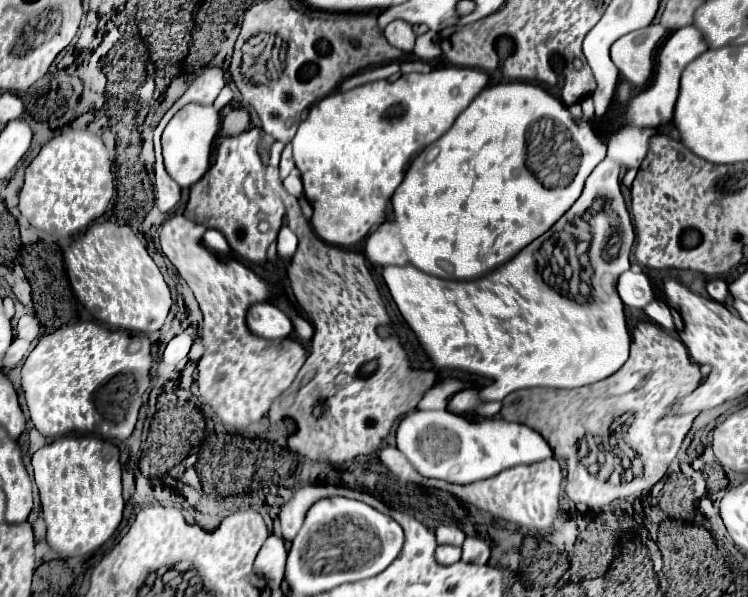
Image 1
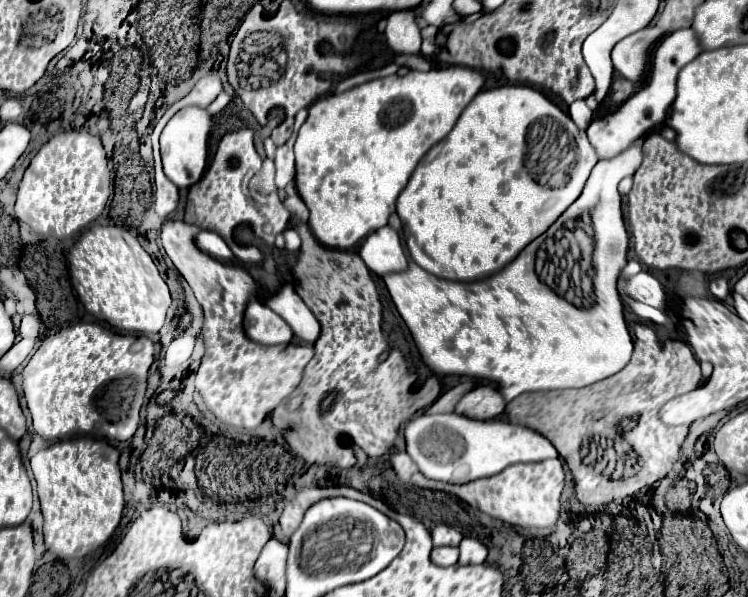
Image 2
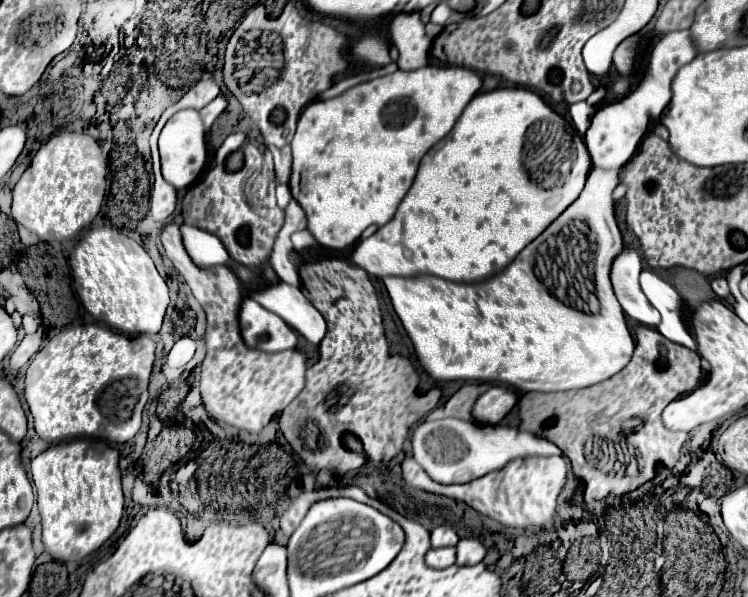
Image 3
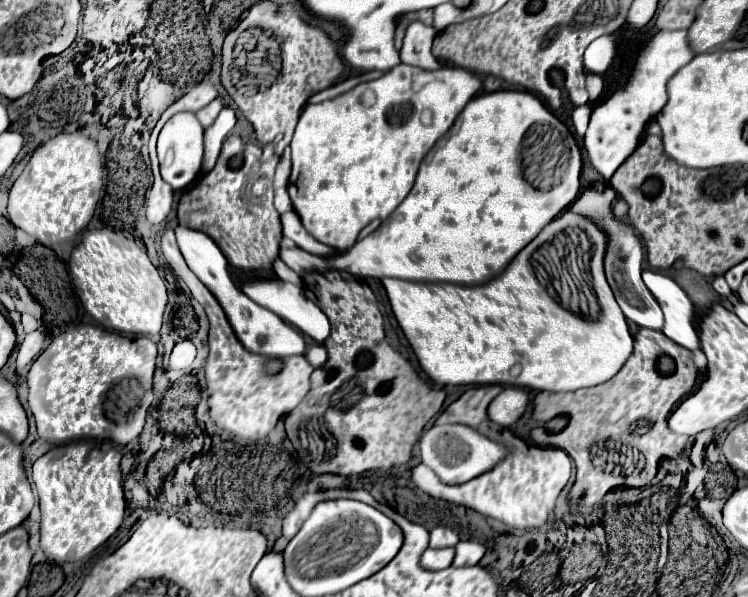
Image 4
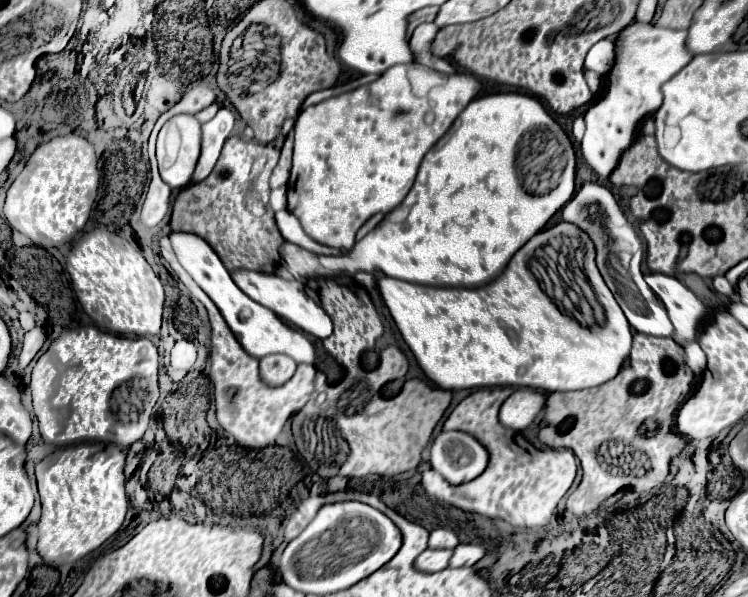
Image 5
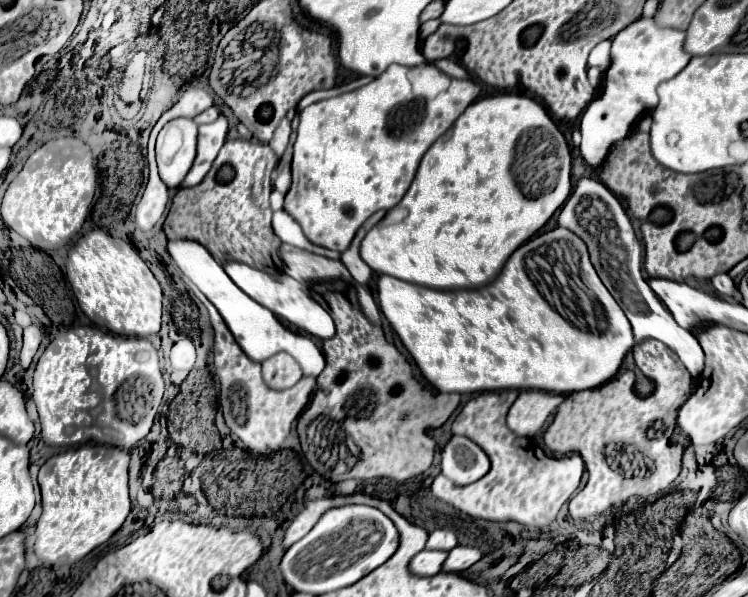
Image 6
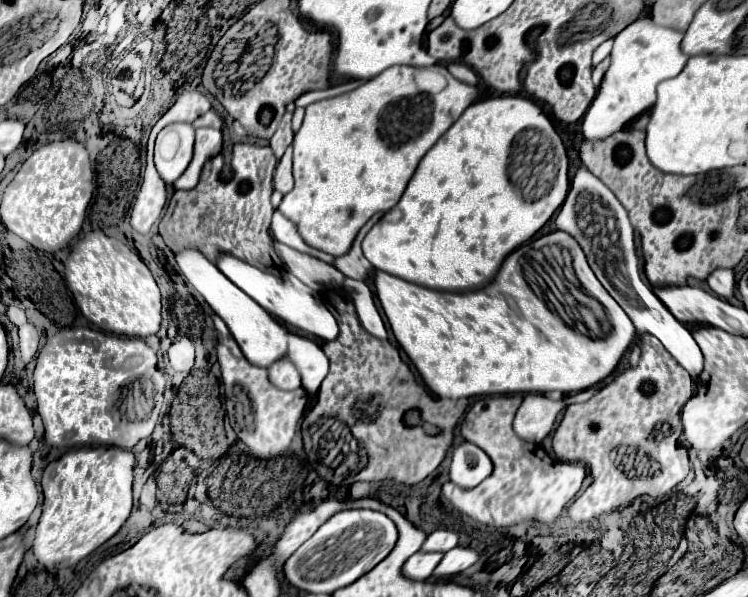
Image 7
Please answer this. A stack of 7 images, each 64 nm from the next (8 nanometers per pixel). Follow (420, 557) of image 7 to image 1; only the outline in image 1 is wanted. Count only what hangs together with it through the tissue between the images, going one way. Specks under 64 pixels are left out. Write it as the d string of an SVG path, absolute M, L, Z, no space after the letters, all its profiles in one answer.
M438 546L436 548L436 560L440 564L454 564L462 556L462 548L458 546Z

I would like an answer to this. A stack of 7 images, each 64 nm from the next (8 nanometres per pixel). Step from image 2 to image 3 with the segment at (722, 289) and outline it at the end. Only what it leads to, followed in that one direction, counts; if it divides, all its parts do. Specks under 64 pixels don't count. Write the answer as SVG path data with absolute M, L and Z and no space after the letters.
M716 276L716 278L712 280L712 290L716 292L716 296L718 296L718 298L728 298L728 296L730 296L728 282L726 282L726 278L724 278L724 276Z

